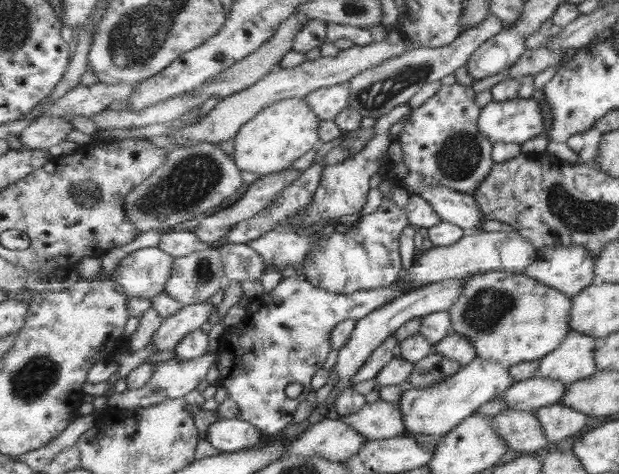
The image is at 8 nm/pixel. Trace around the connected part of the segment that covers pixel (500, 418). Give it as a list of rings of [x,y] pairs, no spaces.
[[[507,408],[493,416],[493,427],[505,437],[509,450],[525,454],[549,446],[543,423],[533,410]]]

